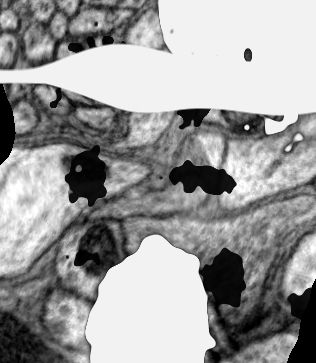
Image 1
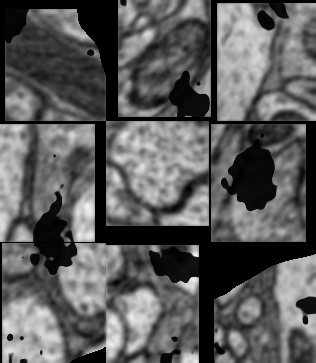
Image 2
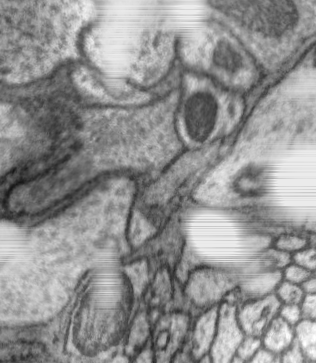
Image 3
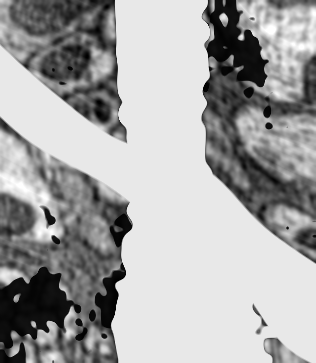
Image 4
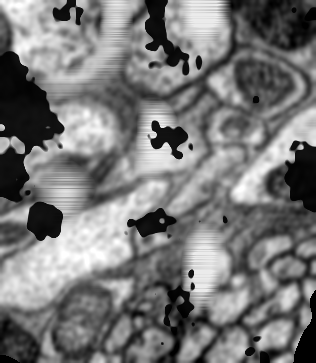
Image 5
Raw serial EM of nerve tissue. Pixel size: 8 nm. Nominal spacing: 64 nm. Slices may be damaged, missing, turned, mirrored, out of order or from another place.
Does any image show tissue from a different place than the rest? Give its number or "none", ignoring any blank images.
none

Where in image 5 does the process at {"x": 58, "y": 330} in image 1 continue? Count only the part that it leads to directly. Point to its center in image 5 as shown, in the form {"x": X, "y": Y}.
{"x": 264, "y": 87}

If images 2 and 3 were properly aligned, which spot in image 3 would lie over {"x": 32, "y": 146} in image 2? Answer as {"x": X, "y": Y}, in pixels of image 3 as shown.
{"x": 74, "y": 188}

